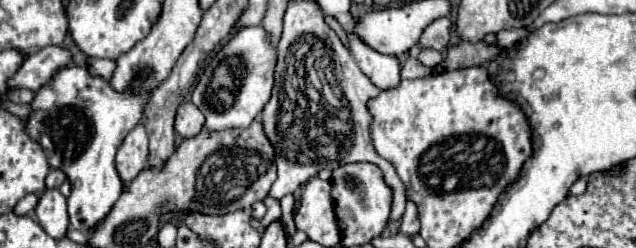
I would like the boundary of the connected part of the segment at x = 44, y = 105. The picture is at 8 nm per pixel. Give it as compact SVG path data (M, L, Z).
M67 66L53 76L51 84L35 92L35 114L27 118L27 134L41 142L49 166L61 168L67 174L73 186L67 204L71 226L75 230L93 230L105 220L123 192L123 182L115 170L115 154L123 138L141 120L149 100L149 92L133 86L135 84L119 94L105 78L91 76L87 68Z

